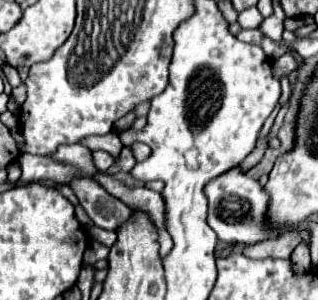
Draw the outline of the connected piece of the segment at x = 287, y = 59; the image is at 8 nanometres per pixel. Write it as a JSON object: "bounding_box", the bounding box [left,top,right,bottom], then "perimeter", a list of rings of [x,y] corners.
{"bounding_box":[272,54,298,74],"perimeter":[[[284,54],[284,56],[272,60],[272,72],[274,74],[286,74],[292,68],[298,68],[298,64],[296,64],[296,60],[294,60],[292,54]]]}

